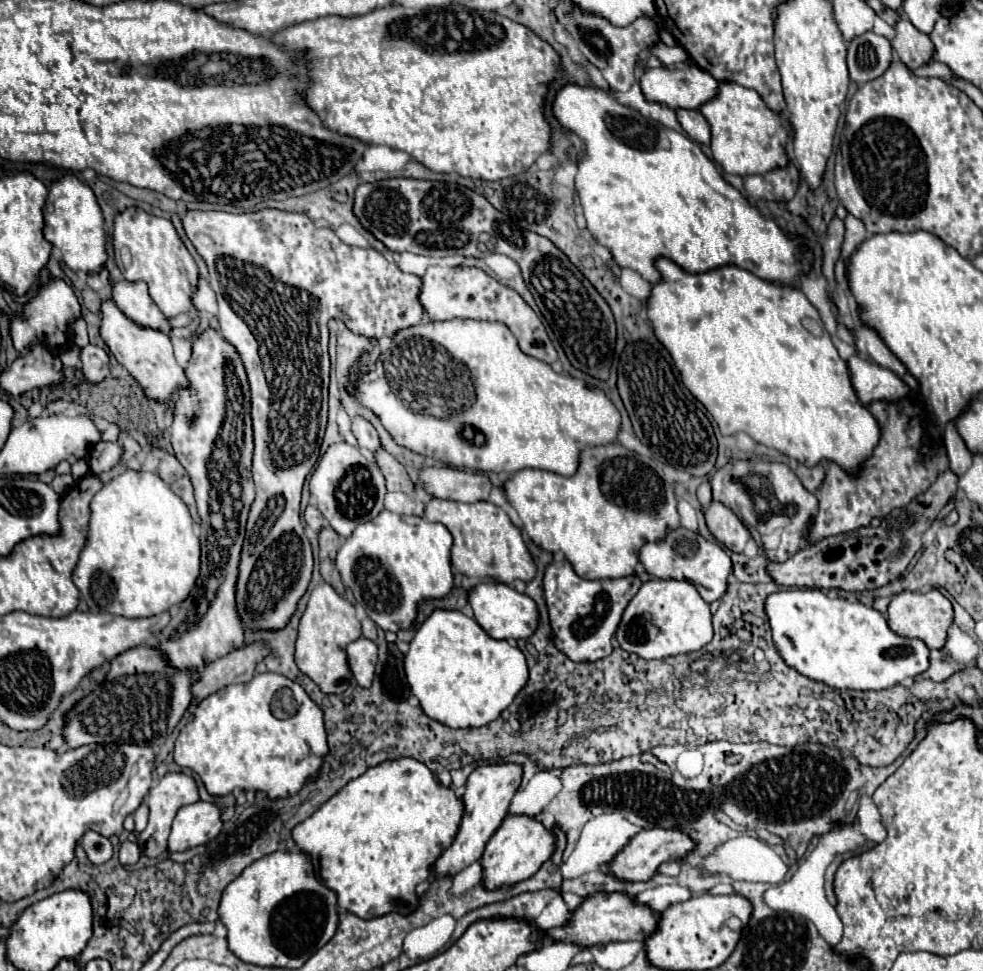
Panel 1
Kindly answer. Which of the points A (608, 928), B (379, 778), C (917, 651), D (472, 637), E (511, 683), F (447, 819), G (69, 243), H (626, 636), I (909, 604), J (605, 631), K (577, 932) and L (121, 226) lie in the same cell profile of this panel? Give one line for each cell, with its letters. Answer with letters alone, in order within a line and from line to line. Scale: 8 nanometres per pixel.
A K
B F
C
D E
G
H
I
J
L

